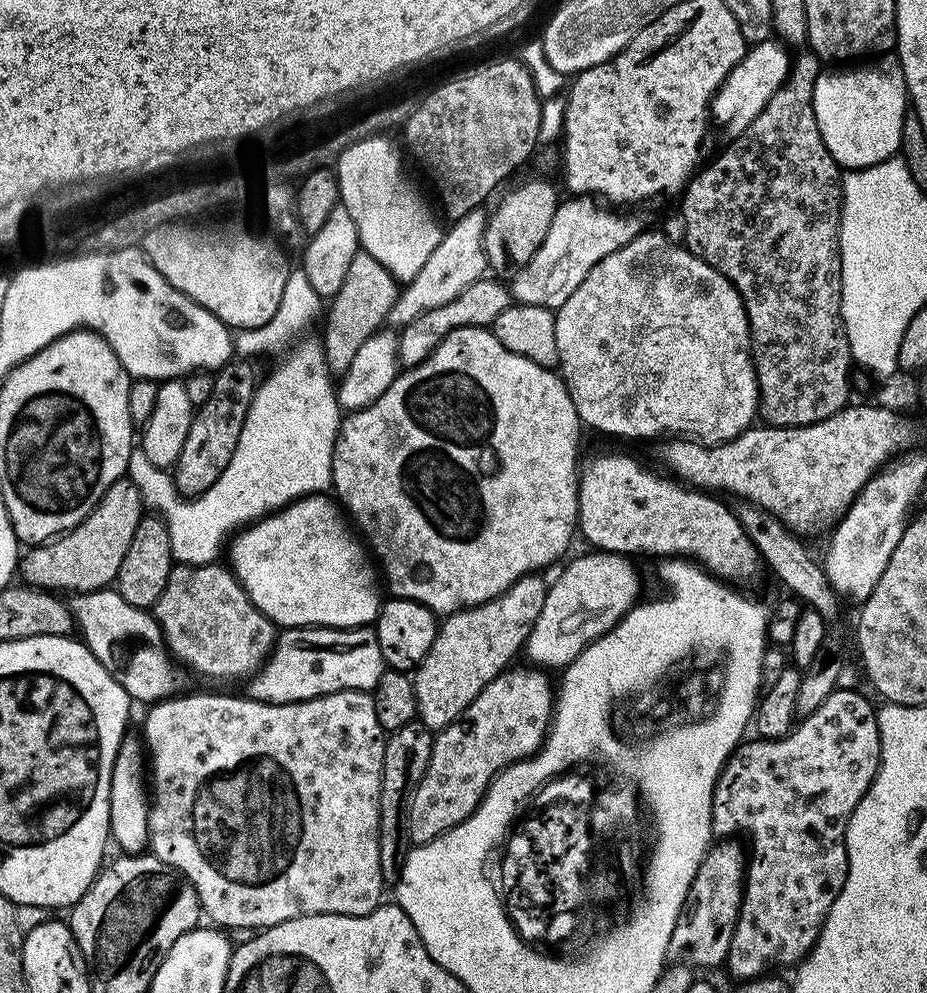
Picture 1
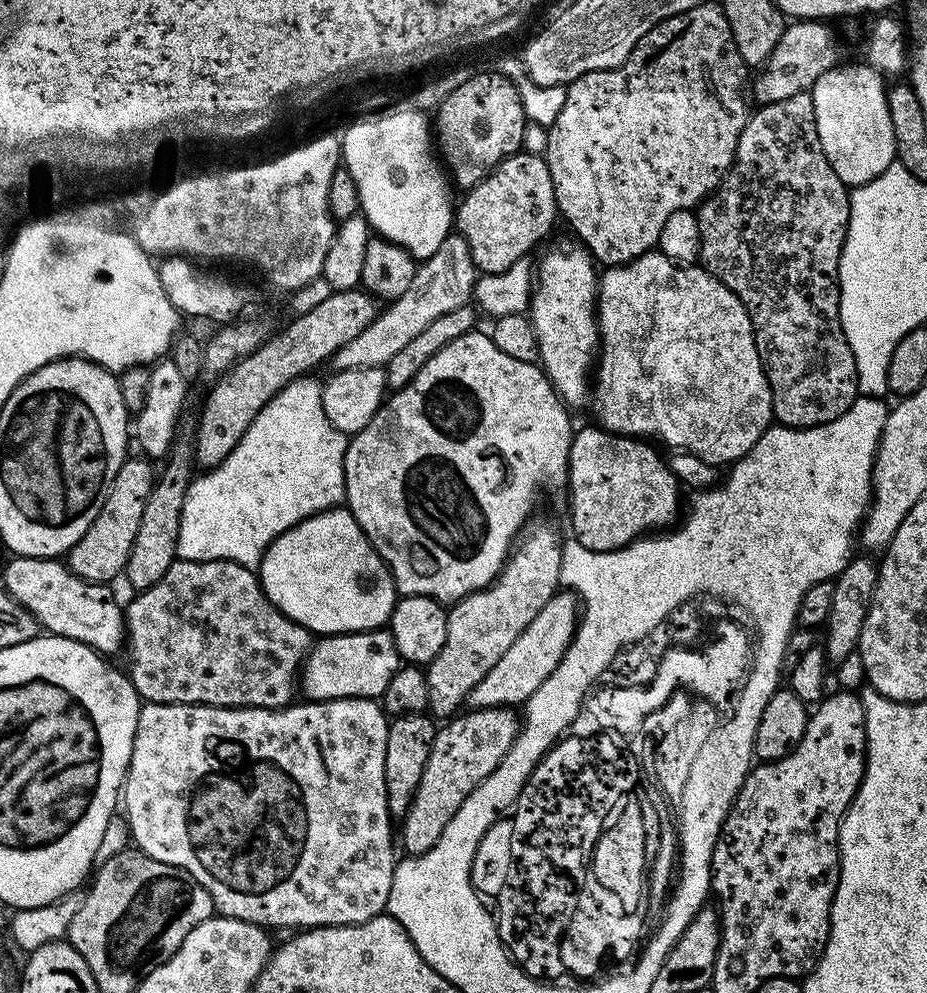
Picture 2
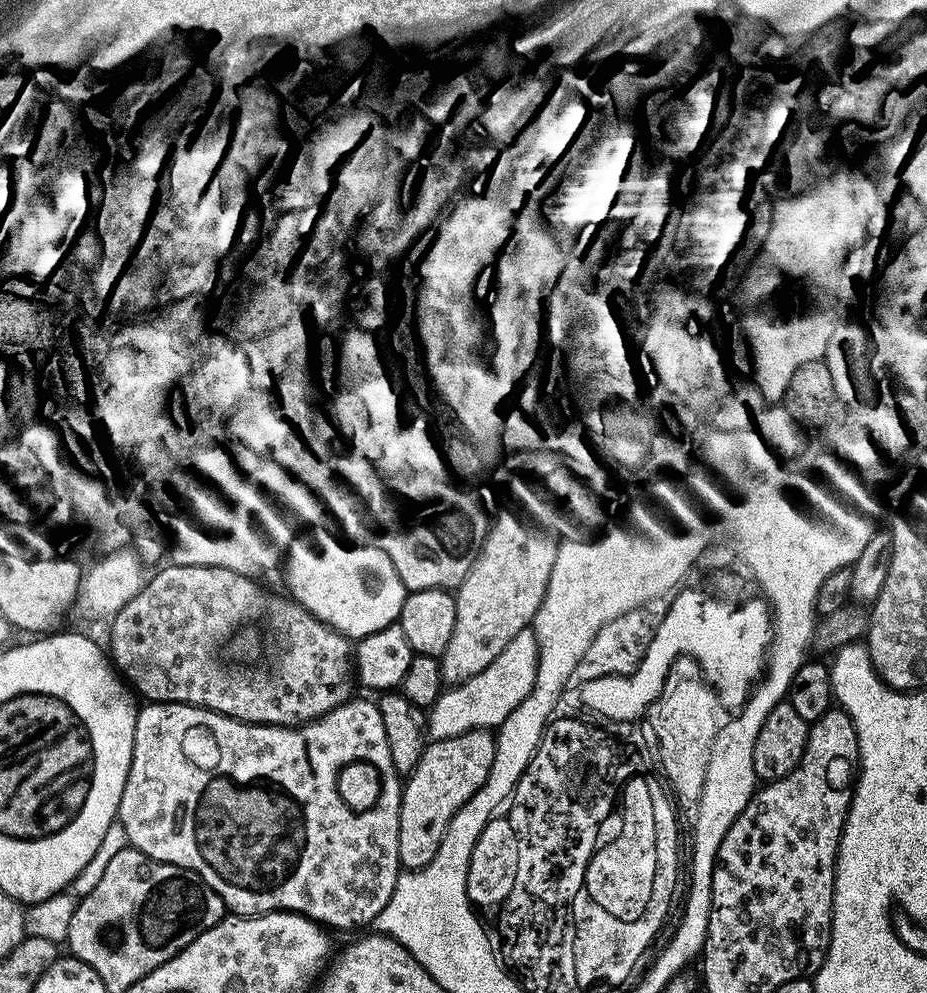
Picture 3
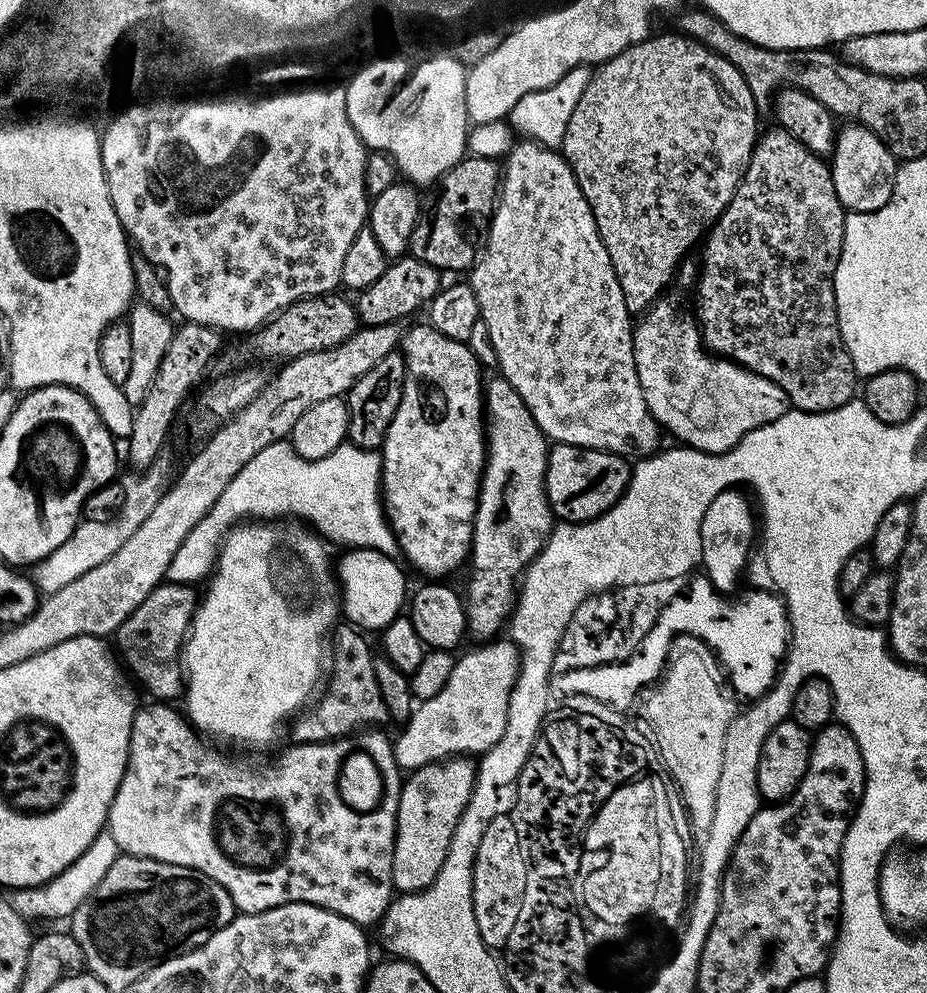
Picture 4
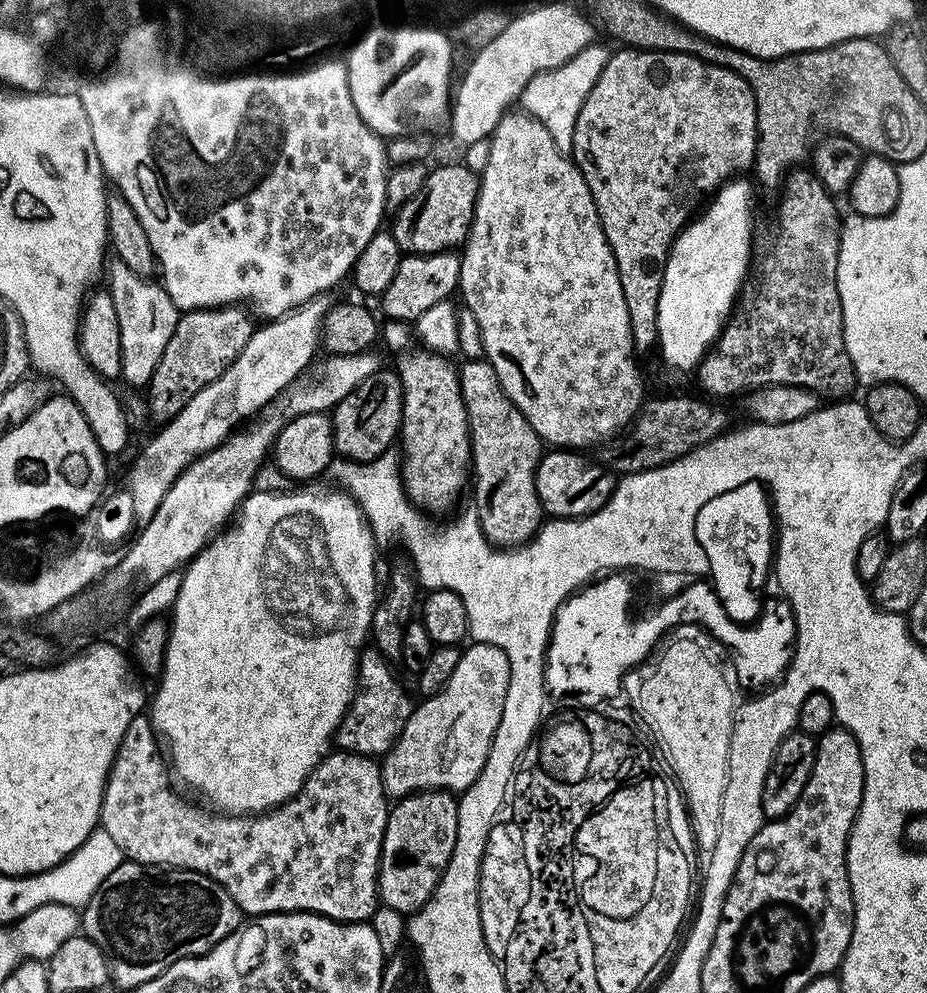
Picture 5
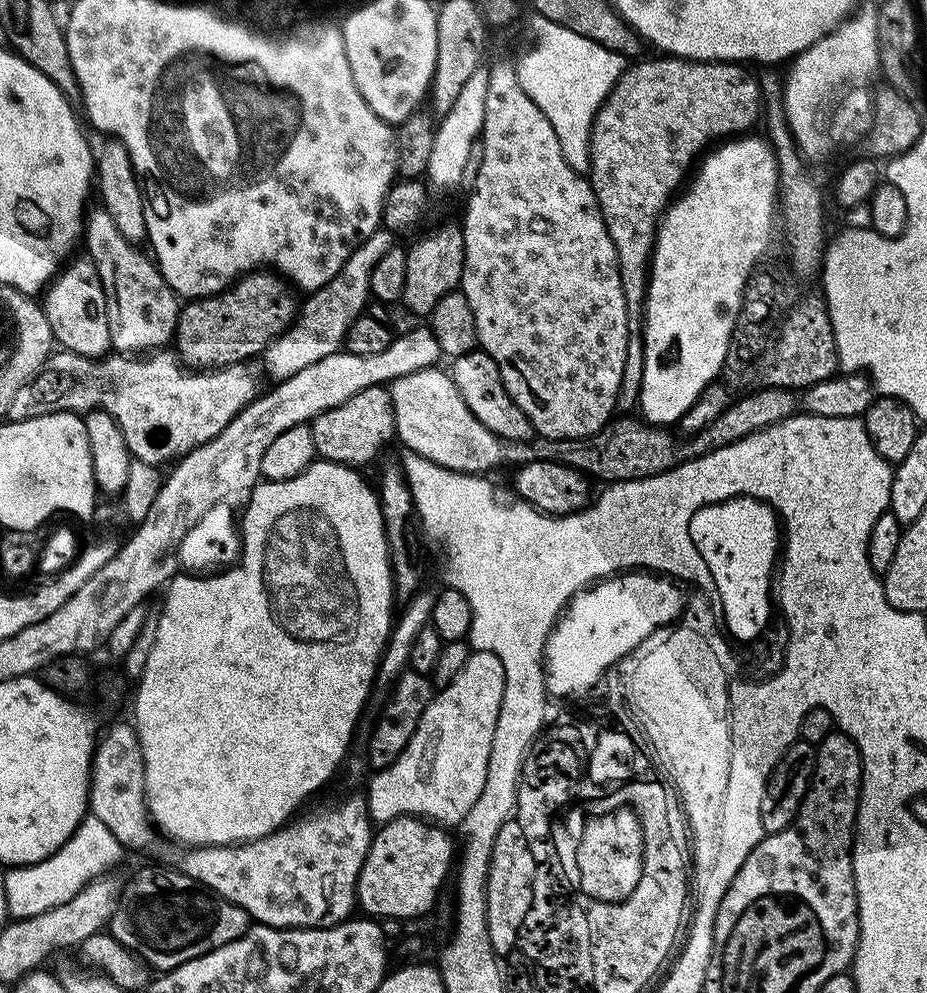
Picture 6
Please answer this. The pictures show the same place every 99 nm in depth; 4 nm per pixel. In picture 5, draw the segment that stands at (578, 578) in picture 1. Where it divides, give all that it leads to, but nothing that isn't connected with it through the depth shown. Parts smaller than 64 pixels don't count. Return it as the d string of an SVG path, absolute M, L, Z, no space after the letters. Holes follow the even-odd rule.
M469 643L460 653L450 682L446 682L438 694L421 699L413 707L410 722L406 722L391 752L383 757L379 770L389 797L399 798L429 790L453 794L466 791L478 774L482 774L482 766L486 766L494 730L498 730L498 722L502 722L506 686L513 680L510 658L506 658L498 646Z

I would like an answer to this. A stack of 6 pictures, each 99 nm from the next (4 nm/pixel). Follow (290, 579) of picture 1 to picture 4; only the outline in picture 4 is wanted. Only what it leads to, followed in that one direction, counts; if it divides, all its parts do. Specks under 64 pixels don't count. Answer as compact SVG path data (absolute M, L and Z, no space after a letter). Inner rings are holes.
M352 548L338 560L338 584L342 589L342 612L347 623L360 630L383 630L401 615L406 604L404 572L393 557L373 548Z

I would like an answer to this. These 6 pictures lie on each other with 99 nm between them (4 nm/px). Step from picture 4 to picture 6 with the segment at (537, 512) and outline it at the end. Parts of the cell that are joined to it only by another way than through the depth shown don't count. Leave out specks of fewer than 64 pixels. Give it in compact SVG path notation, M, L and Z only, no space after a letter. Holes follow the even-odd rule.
M477 350L455 357L451 364L450 375L454 386L458 386L458 390L462 394L462 402L466 402L466 406L472 411L474 418L478 418L478 422L482 422L482 426L486 426L486 430L507 440L532 439L534 435L532 423L526 418L526 414L522 414L522 410L516 405L514 398L510 398L510 394L502 382L502 374L498 374L498 362L494 362L494 358L490 358L490 354Z

